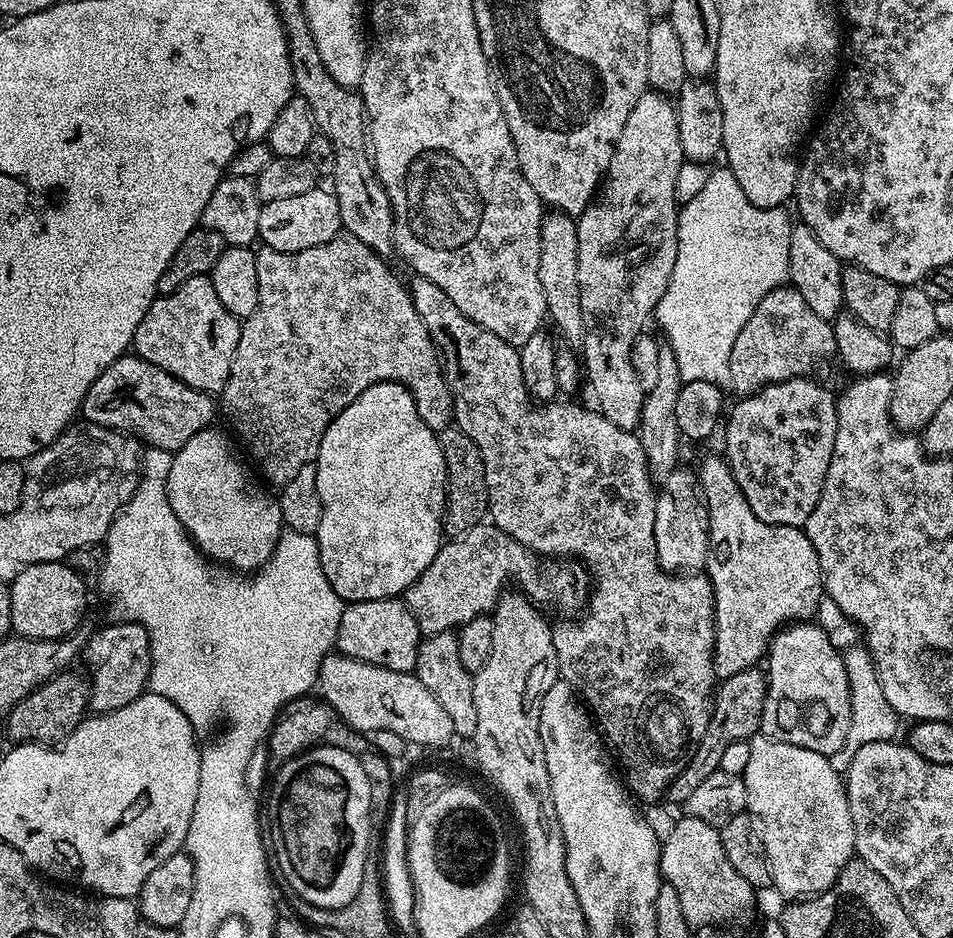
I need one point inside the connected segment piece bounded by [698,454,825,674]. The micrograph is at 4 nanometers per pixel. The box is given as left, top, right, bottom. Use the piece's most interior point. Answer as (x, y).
(764, 576)

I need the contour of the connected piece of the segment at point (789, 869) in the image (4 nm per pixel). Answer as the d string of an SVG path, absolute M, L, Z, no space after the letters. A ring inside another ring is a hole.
M761 732L754 734L747 741L746 747L746 766L742 769L744 777L744 785L746 786L747 804L750 807L753 817L758 820L764 818L766 821L761 821L759 825L760 837L764 843L766 850L766 862L770 866L770 874L772 875L771 887L777 888L784 896L792 896L788 898L811 898L819 896L830 886L834 886L834 882L838 878L838 874L842 874L842 870L856 856L856 843L854 842L854 822L850 815L848 792L845 790L843 777L841 773L832 765L829 757L813 750L806 750L792 744L776 741Z

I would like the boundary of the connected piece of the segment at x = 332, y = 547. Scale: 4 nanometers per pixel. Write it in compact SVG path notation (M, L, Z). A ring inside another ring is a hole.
M387 380L381 384L370 386L342 410L330 422L326 434L322 434L322 442L318 446L318 454L315 458L316 477L318 478L318 498L322 502L322 522L318 522L316 541L322 558L322 574L326 574L326 582L334 586L334 594L338 594L341 600L351 602L354 600L391 600L399 597L413 584L434 562L434 554L438 554L442 543L442 517L444 515L444 493L448 490L448 475L446 474L446 462L442 458L442 446L437 433L422 422L422 414L418 414L418 406L412 397L412 389L404 384L397 384L394 380Z

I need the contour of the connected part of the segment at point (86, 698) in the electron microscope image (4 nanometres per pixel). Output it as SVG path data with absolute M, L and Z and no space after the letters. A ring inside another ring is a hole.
M76 670L60 672L42 686L38 686L22 702L13 706L6 717L8 736L12 742L22 744L43 744L59 746L65 738L74 734L74 730L85 719L90 708L90 684L76 673Z

